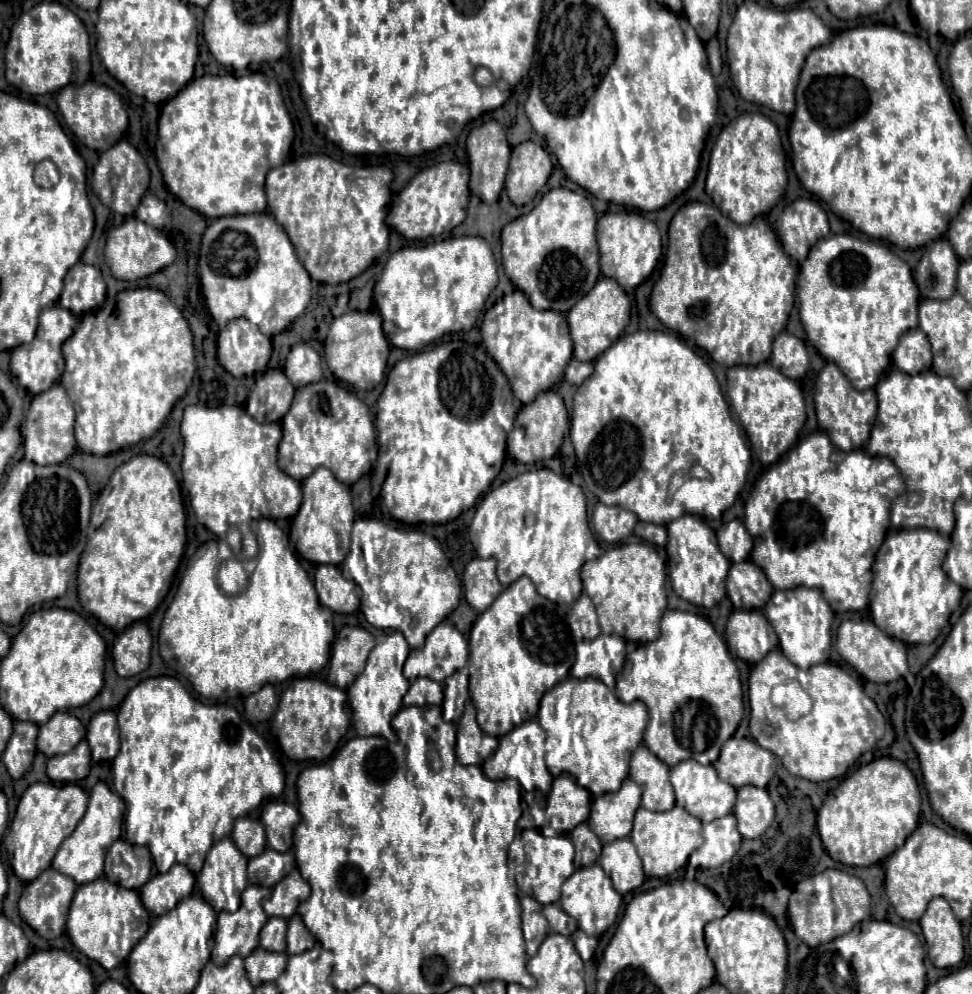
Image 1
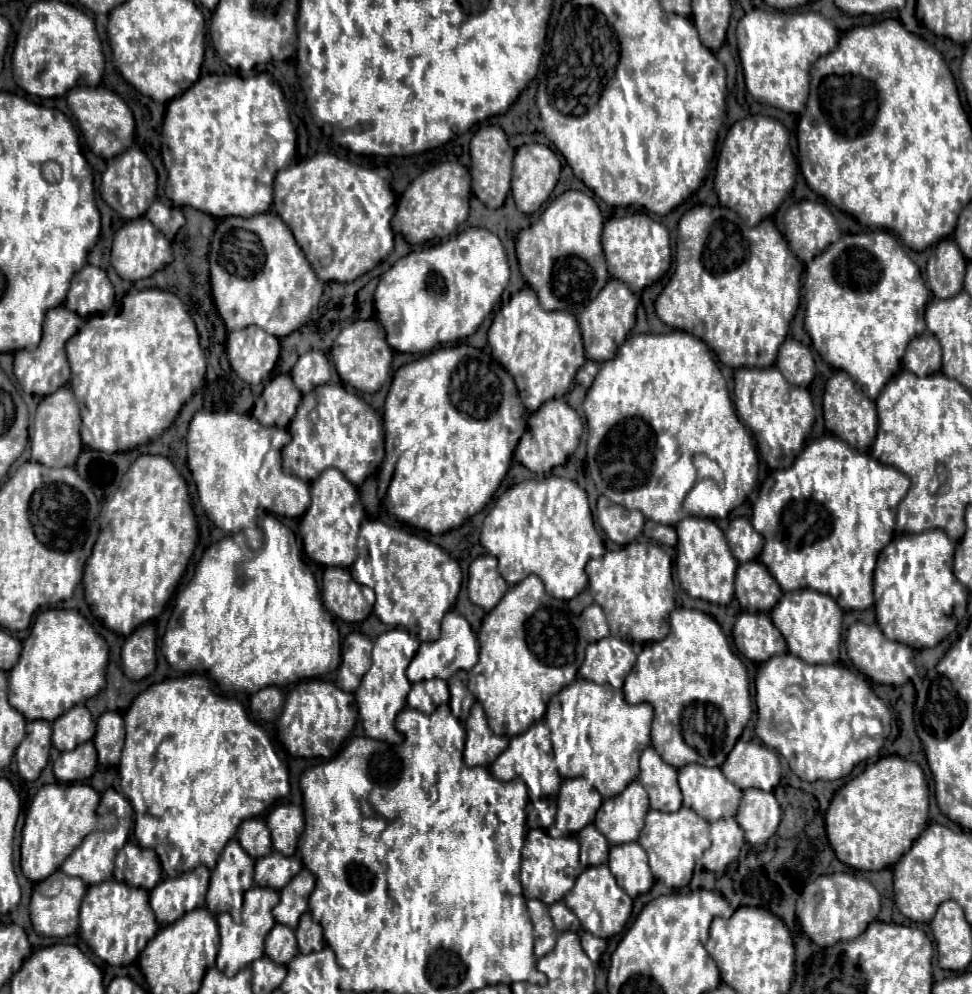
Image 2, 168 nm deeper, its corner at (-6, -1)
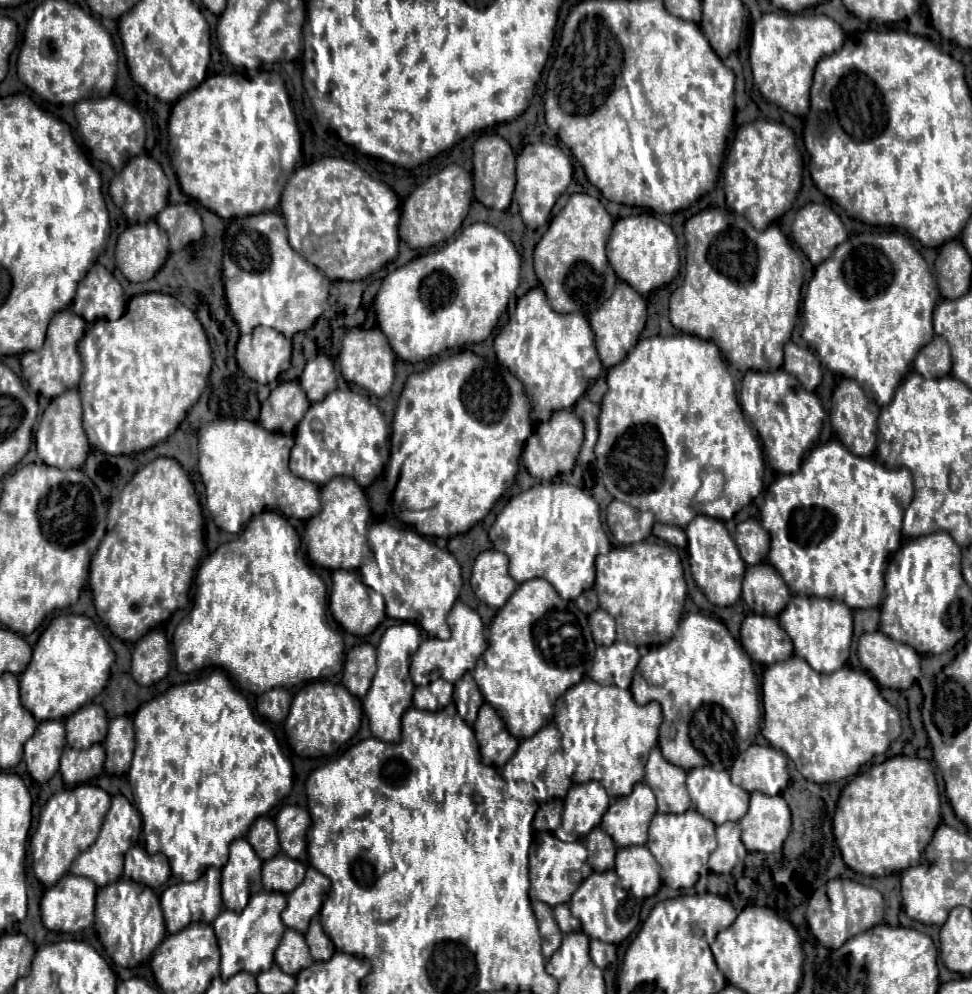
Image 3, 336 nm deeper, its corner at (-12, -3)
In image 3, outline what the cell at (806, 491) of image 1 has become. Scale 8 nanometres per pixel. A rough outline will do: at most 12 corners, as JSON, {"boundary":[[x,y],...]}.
{"boundary":[[838,440],[766,489],[792,594],[876,608],[908,468]]}

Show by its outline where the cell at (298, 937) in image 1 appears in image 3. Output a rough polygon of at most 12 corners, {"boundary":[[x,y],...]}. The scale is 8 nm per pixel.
{"boundary":[[318,916],[312,918],[306,944],[314,960],[328,960],[334,944],[324,934]]}

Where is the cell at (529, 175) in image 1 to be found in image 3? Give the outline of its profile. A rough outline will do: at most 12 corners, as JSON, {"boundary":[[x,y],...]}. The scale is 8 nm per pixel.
{"boundary":[[528,144],[516,159],[513,200],[528,228],[548,222],[572,180],[570,158]]}

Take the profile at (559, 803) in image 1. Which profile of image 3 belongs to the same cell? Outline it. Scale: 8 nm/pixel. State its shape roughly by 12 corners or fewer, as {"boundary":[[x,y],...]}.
{"boundary":[[596,780],[574,784],[562,828],[584,838],[611,799]]}

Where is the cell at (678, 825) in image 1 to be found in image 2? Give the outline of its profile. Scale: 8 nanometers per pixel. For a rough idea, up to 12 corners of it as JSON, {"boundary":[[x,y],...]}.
{"boundary":[[686,806],[648,810],[638,844],[654,878],[686,886],[710,824]]}

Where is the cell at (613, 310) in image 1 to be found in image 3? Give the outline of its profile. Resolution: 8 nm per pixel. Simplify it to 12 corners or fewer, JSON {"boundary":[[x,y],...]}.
{"boundary":[[620,282],[590,314],[604,368],[626,358],[646,322],[646,300]]}

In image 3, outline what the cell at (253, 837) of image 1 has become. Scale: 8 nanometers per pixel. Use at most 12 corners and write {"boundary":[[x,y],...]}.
{"boundary":[[260,816],[248,832],[248,842],[262,860],[280,850],[276,826]]}

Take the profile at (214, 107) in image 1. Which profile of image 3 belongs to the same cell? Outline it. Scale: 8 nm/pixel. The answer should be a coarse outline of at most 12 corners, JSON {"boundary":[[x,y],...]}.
{"boundary":[[208,76],[174,103],[182,192],[274,210],[302,159],[284,80]]}

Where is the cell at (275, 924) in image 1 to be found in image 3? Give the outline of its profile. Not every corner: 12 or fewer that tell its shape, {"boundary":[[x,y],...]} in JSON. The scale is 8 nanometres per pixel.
{"boundary":[[286,928],[274,960],[296,976],[314,962],[304,934]]}

